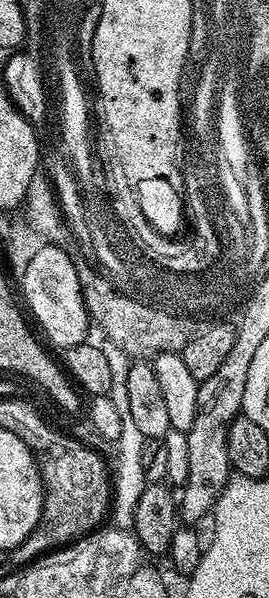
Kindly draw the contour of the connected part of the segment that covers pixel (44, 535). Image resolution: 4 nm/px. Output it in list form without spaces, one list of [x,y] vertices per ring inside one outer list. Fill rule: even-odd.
[[[47,424],[40,429],[27,425],[21,435],[23,443],[31,449],[31,454],[39,465],[39,475],[43,481],[43,515],[39,517],[39,523],[33,528],[31,535],[24,540],[27,543],[27,550],[23,550],[23,554],[27,554],[30,563],[50,554],[53,550],[62,550],[63,547],[84,538],[91,531],[100,529],[104,525],[103,517],[106,514],[108,517],[109,503],[113,498],[108,463],[106,466],[99,459],[98,452],[90,450],[85,443],[78,442],[75,438],[66,438],[65,435],[58,434],[50,428],[51,426]]]

